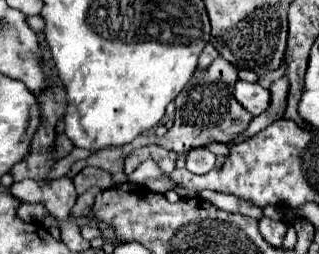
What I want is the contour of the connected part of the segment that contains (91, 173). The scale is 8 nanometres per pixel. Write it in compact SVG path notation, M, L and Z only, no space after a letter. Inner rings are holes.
M85 168L81 170L75 178L75 188L77 188L77 194L83 194L87 188L91 186L99 186L101 190L105 188L111 188L113 186L113 180L111 180L111 174L101 170L101 168Z

